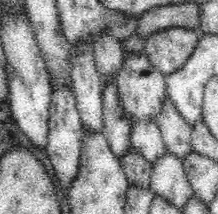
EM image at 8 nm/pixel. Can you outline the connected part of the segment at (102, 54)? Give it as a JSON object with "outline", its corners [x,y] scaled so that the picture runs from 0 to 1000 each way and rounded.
{"outline":[[[500,140],[431,187],[427,238],[440,318],[454,336],[463,407],[486,411],[495,383],[523,383],[532,346],[569,290],[569,234],[555,192],[523,178]]]}

